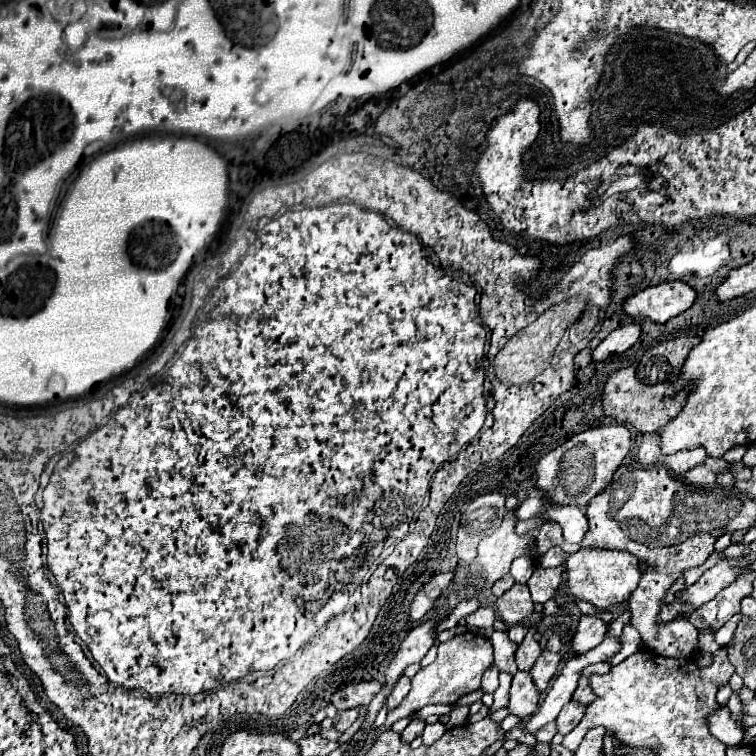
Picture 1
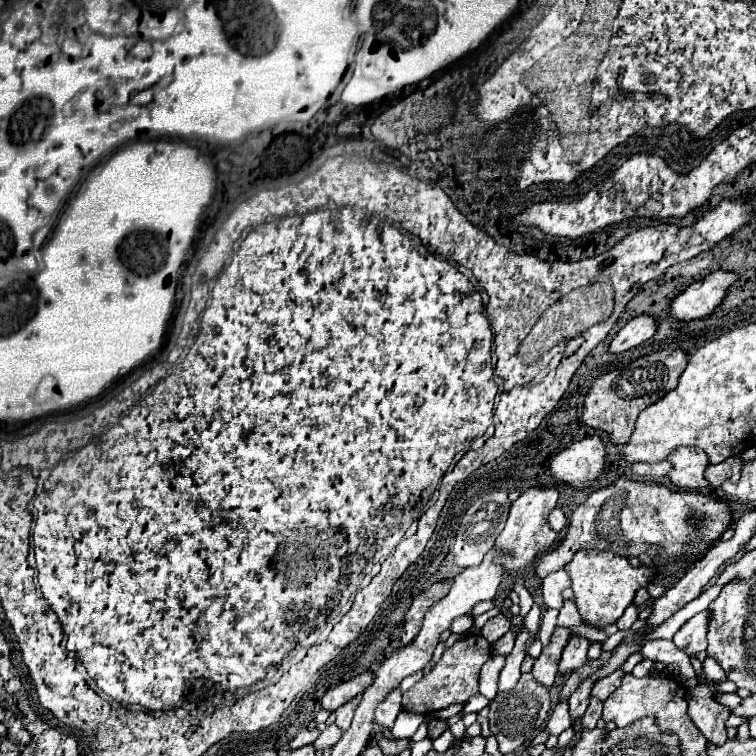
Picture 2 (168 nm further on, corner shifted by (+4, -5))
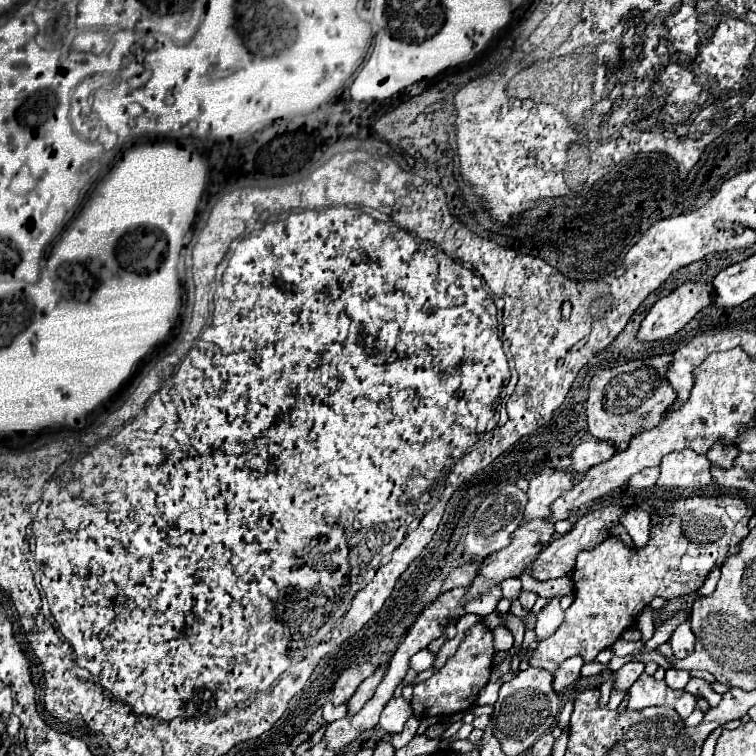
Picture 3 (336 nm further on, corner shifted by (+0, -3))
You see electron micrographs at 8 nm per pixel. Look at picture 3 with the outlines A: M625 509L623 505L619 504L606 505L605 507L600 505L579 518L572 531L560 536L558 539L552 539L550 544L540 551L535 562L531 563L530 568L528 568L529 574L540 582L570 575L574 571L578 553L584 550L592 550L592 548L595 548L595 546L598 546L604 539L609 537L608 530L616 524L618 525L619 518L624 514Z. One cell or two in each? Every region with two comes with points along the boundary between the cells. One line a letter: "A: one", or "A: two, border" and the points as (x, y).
A: one

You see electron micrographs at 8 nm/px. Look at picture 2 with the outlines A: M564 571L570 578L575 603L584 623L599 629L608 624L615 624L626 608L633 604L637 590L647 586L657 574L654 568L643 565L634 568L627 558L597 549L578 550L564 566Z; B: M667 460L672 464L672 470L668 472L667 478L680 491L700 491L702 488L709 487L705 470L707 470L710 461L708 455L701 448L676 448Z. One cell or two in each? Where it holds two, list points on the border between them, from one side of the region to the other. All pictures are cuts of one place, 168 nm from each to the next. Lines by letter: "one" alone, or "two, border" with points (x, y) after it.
A: one
B: one

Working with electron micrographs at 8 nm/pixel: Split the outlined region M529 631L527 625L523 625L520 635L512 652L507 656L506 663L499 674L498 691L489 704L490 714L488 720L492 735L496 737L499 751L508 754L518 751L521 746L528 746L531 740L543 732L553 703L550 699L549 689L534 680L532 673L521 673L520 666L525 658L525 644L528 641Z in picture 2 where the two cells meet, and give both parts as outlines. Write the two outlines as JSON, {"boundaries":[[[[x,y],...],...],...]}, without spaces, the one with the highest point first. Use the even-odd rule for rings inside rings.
{"boundaries":[[[[523,625],[520,635],[516,637],[516,642],[512,652],[507,656],[506,663],[499,674],[498,691],[497,693],[506,692],[520,679],[520,666],[525,658],[525,644],[528,641],[529,631],[527,625]]],[[[521,673],[520,679],[506,692],[497,693],[489,704],[490,714],[488,720],[492,735],[496,737],[499,751],[508,754],[518,751],[521,746],[528,746],[531,740],[543,732],[553,703],[550,699],[549,689],[534,680],[532,673]]]]}

